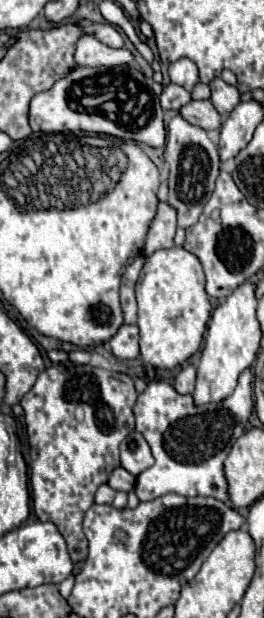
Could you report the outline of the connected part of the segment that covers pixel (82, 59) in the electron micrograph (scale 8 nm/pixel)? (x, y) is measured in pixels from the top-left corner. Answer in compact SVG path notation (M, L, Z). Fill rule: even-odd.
M85 34L81 36L81 40L77 40L75 60L77 66L117 66L117 64L131 64L133 54L127 48L119 50L109 48L91 34Z

